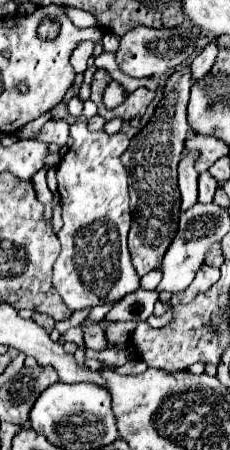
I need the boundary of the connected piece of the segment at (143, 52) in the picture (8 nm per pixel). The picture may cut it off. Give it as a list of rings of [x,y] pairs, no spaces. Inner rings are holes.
[[[185,22],[183,26],[175,26],[169,30],[155,30],[155,28],[145,28],[137,26],[131,32],[127,32],[121,38],[121,46],[117,52],[117,62],[119,68],[133,78],[151,78],[151,76],[161,76],[171,68],[181,66],[195,54],[195,44],[199,40],[199,28],[193,26],[191,22]]]

